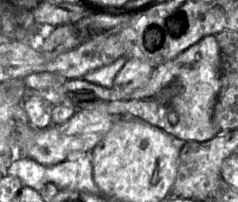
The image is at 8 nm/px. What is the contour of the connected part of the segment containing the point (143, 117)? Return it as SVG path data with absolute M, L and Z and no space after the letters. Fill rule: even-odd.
M215 35L203 37L185 51L181 52L174 59L169 60L155 67L152 71L148 83L135 91L120 91L117 88L104 88L99 85L89 83L84 79L66 80L59 86L54 86L46 90L27 90L27 96L37 96L53 106L66 105L76 110L96 110L106 112L113 116L124 116L124 118L134 118L158 127L167 134L176 138L177 141L197 141L204 142L216 136L217 132L213 124L212 115L221 88L220 70L220 49ZM176 112L178 121L170 123L169 114Z

